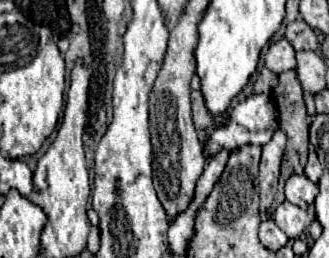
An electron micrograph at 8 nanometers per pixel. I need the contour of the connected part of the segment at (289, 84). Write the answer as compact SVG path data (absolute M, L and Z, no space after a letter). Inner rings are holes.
M295 70L279 74L279 84L273 90L273 98L275 98L277 110L279 110L279 128L287 134L287 146L285 146L285 153L281 162L277 196L275 196L275 202L273 202L273 208L269 210L269 214L285 200L284 186L286 180L293 174L302 175L304 173L305 162L307 162L307 148L309 148L309 116L305 112L303 88L297 80Z

